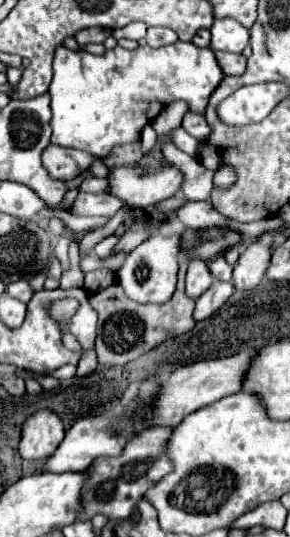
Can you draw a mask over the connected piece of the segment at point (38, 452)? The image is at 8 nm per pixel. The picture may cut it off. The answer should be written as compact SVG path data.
M49 408L37 410L21 424L19 452L25 460L43 460L53 454L63 436L63 420Z

